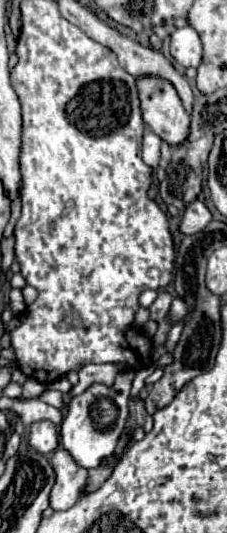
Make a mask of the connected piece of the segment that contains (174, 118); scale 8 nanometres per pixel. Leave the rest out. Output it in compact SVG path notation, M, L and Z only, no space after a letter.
M145 75L145 79L135 79L135 85L145 127L169 145L183 143L189 133L189 115L183 109L177 91L173 91L173 83L157 79L155 75Z

